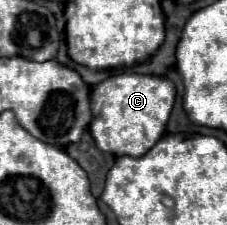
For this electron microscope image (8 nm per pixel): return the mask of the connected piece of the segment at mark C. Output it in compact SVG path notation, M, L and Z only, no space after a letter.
M122 72L93 86L93 92L91 92L93 120L91 120L89 130L91 130L91 136L97 144L97 148L101 148L103 152L111 152L115 156L125 156L125 154L127 156L143 156L165 134L165 124L169 120L173 102L175 102L175 86L171 80L161 78L161 76Z

